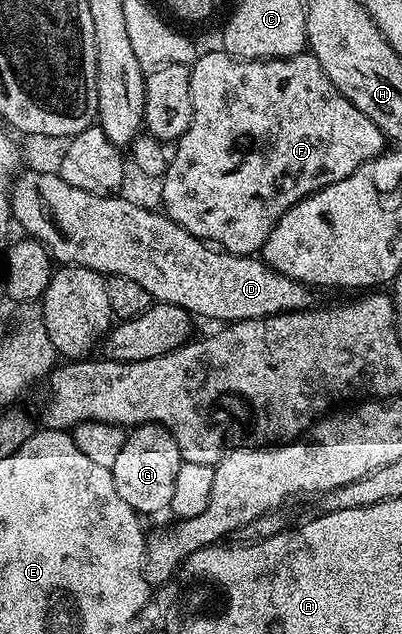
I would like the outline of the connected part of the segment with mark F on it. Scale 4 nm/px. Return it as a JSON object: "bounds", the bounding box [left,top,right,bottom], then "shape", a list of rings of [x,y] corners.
{"bounds":[161,49,385,256],"shape":[[[216,49],[216,51],[207,51],[204,55],[202,52],[195,62],[190,64],[190,69],[191,124],[186,133],[174,144],[175,151],[173,147],[167,172],[161,176],[161,184],[163,183],[163,204],[161,207],[172,221],[181,225],[181,229],[193,233],[193,237],[204,239],[205,242],[224,251],[232,251],[234,255],[249,256],[262,252],[265,241],[277,225],[277,221],[293,205],[297,205],[313,192],[349,177],[349,173],[353,173],[362,163],[368,163],[376,155],[384,154],[385,136],[383,131],[377,129],[377,125],[373,125],[373,121],[369,121],[369,117],[365,117],[365,113],[361,113],[361,109],[354,107],[335,88],[333,81],[329,81],[329,77],[325,77],[325,69],[321,69],[315,56],[310,53],[300,53],[284,59],[235,59],[226,51]]]}

